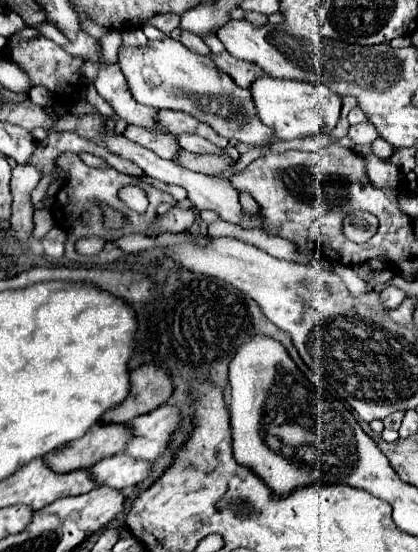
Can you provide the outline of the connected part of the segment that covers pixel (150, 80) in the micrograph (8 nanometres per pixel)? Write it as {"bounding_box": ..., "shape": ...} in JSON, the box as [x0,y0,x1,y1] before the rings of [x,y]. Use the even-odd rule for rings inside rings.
{"bounding_box":[118,40,274,146],"shape":[[[154,40],[144,48],[124,48],[118,54],[118,64],[128,80],[132,96],[146,106],[158,110],[182,110],[194,118],[210,124],[220,136],[234,138],[252,146],[266,146],[274,140],[274,130],[266,128],[256,116],[256,106],[250,90],[234,84],[228,74],[218,72],[210,56],[194,54],[178,40]],[[234,96],[234,98],[232,98]]]}

